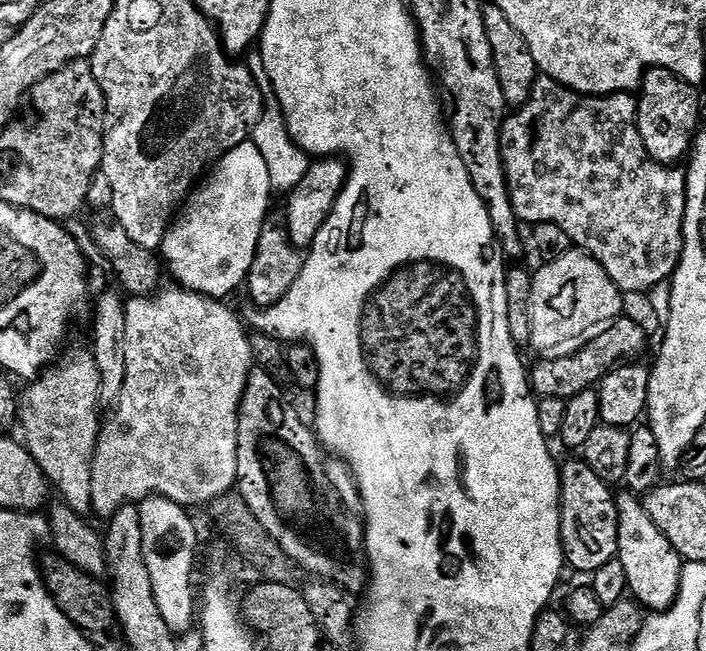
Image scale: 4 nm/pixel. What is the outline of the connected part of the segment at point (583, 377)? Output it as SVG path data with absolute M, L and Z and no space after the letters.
M624 314L619 320L613 320L603 330L597 331L584 346L581 352L576 352L573 356L560 354L555 358L540 358L536 365L531 365L530 383L533 393L540 398L553 396L568 401L571 396L582 394L588 388L596 388L617 366L639 361L640 355L648 348L648 336L638 321L631 320L628 314Z

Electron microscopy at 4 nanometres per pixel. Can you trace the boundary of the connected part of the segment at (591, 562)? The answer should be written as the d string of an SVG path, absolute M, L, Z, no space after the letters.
M576 458L561 467L562 507L560 509L560 540L564 544L564 559L569 569L591 574L606 562L617 559L620 511L616 505L617 493L583 458Z

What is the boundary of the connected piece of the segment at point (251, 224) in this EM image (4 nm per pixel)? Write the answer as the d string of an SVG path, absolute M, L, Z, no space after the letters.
M245 142L234 146L234 150L227 152L221 160L216 161L214 167L203 177L202 183L189 195L186 203L183 205L182 211L175 217L173 223L168 226L168 233L164 236L158 252L162 257L163 263L172 271L172 276L179 287L197 292L200 295L206 295L215 298L228 298L236 287L243 285L247 281L250 270L254 266L254 254L258 250L258 238L264 229L264 221L269 219L268 199L273 199L274 193L272 183L270 182L270 170L266 170L266 162L262 159L262 153L259 152L258 146L251 142Z

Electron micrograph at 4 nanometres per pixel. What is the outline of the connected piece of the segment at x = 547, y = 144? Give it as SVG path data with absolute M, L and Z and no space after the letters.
M540 78L537 79L530 99L523 107L505 117L500 132L500 148L503 150L504 168L507 170L508 192L511 194L511 205L514 206L517 219L524 224L530 223L530 226L538 224L562 226L562 230L572 236L573 245L593 256L625 294L631 292L648 294L659 283L671 281L676 267L680 265L680 255L684 249L684 215L688 201L688 177L685 169L683 167L664 169L658 161L652 160L651 154L648 153L651 152L649 145L642 142L640 127L636 124L637 107L637 97L626 92L616 92L612 96L586 96L583 93L573 92L556 80Z

